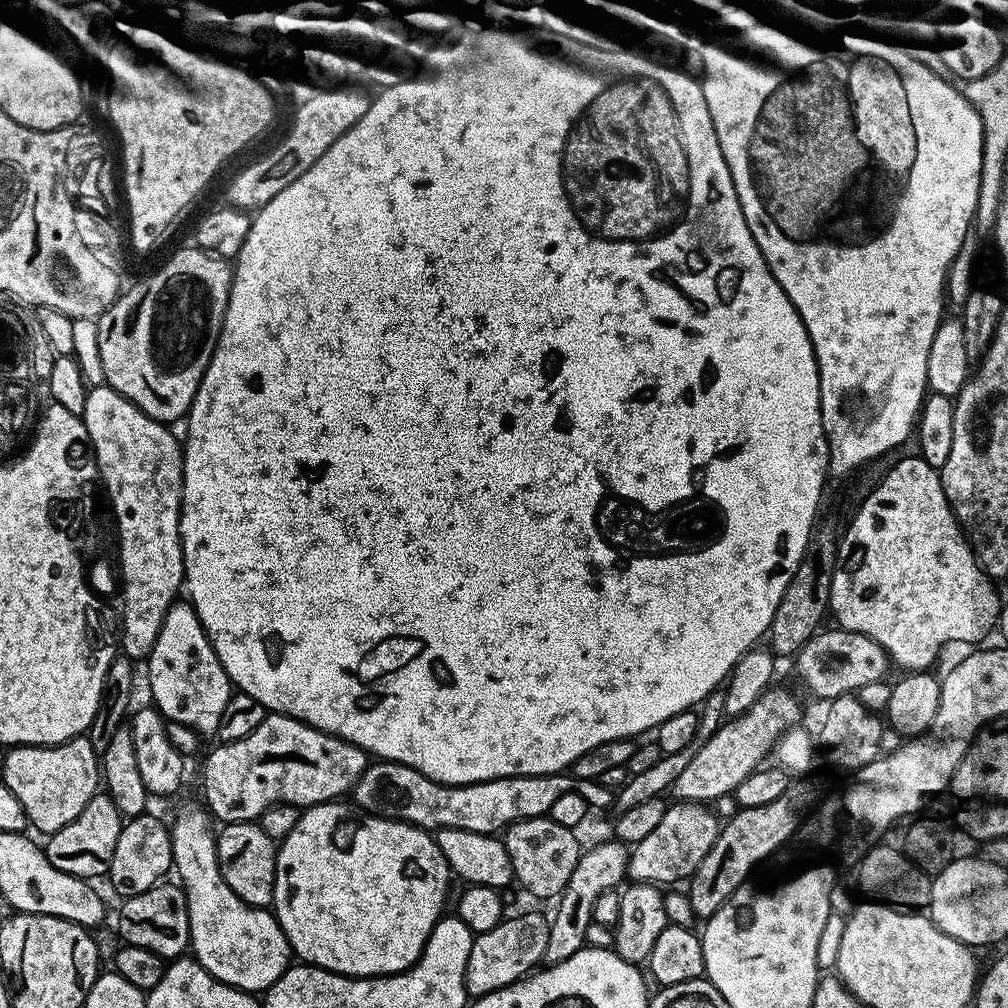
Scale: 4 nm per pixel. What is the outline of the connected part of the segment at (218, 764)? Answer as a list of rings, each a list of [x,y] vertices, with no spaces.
[[[268,712],[264,717],[262,726],[258,726],[258,730],[254,730],[254,734],[246,734],[246,738],[238,738],[238,742],[230,742],[229,744],[217,743],[215,747],[216,749],[204,760],[205,802],[203,801],[203,803],[206,805],[207,811],[211,813],[217,821],[223,822],[224,824],[243,824],[245,822],[259,821],[260,815],[275,804],[292,804],[295,808],[303,810],[305,808],[311,808],[314,804],[326,804],[339,801],[351,793],[352,787],[358,782],[358,778],[362,778],[362,774],[367,770],[370,763],[369,753],[363,752],[358,746],[354,746],[350,742],[346,742],[337,736],[332,736],[329,732],[311,728],[308,724],[303,724],[298,718],[284,716],[281,712]]]

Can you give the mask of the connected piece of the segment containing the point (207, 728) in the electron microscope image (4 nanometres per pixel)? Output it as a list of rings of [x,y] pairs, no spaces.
[[[177,602],[170,606],[162,630],[158,632],[158,642],[154,642],[154,650],[150,650],[148,655],[146,667],[148,688],[152,691],[151,703],[164,720],[182,723],[201,737],[215,737],[218,722],[222,722],[222,710],[226,710],[226,702],[230,702],[234,685],[228,679],[222,662],[218,662],[218,654],[213,650],[191,603]]]

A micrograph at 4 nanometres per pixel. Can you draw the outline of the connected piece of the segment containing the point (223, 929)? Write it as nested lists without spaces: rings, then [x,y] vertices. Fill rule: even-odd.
[[[203,807],[200,808],[182,809],[177,814],[176,821],[171,821],[170,824],[174,872],[180,875],[178,880],[188,899],[188,917],[192,935],[190,952],[215,980],[221,980],[231,988],[241,988],[243,992],[260,994],[274,982],[278,982],[280,975],[290,967],[288,939],[282,926],[276,921],[275,915],[268,908],[255,908],[242,902],[242,898],[238,898],[238,894],[234,894],[230,886],[226,886],[216,853],[217,833],[214,828],[212,832],[214,820]]]

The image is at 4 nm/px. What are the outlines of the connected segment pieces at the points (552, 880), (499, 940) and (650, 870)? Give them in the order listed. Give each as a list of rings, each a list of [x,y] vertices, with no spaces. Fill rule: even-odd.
[[[546,815],[515,820],[503,829],[502,839],[509,852],[515,883],[520,883],[530,895],[540,900],[559,897],[570,882],[570,874],[574,874],[574,866],[580,861],[581,850],[572,829],[558,826],[558,822]]]
[[[540,912],[511,916],[501,920],[498,926],[494,926],[494,930],[486,930],[473,939],[464,979],[469,997],[485,996],[507,984],[523,980],[543,961],[548,941],[549,917],[544,917]]]
[[[700,802],[673,803],[666,808],[662,822],[631,849],[627,879],[657,886],[672,884],[675,880],[687,881],[717,840],[719,829],[719,819],[707,805]]]

